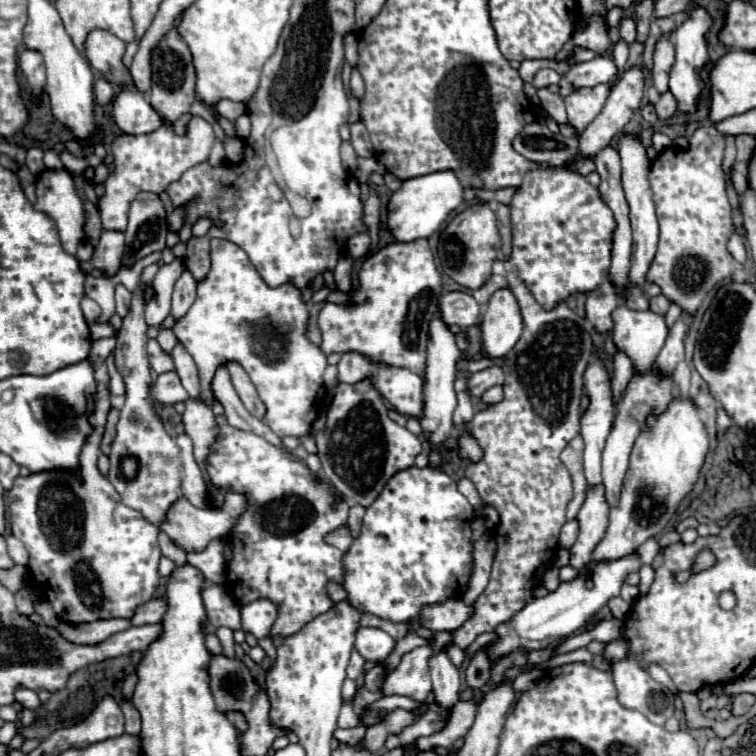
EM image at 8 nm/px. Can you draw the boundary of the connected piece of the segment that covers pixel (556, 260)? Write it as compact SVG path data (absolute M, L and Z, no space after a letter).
M570 160L562 166L540 164L534 170L528 170L524 182L516 188L510 202L510 226L512 226L512 252L510 262L524 280L528 292L544 310L556 308L556 304L566 302L568 296L578 292L592 292L608 278L608 268L612 260L612 232L616 220L600 190L592 186L586 176L572 168L576 160Z

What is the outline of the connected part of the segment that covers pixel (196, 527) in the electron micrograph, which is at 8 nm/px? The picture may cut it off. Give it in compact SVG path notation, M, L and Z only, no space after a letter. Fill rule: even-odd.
M228 492L226 494L226 502L224 502L224 508L220 510L214 510L214 508L208 508L208 510L200 510L200 508L194 508L186 498L180 498L170 510L168 510L168 516L166 516L166 522L160 526L162 532L166 532L180 548L184 548L186 552L202 552L206 550L208 542L216 536L224 536L232 524L236 524L236 520L246 512L246 506L248 506L248 498L240 492Z

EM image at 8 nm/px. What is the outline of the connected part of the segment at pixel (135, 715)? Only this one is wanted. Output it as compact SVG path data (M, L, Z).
M132 700L122 702L122 712L124 712L124 718L126 718L126 732L130 736L138 736L142 724L140 724L140 712L136 712Z

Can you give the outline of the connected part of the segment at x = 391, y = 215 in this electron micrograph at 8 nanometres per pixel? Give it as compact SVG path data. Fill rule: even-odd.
M452 170L432 172L426 176L410 178L402 182L402 188L396 190L388 202L388 228L398 242L412 242L418 238L428 238L434 234L452 210L462 204L464 186Z

